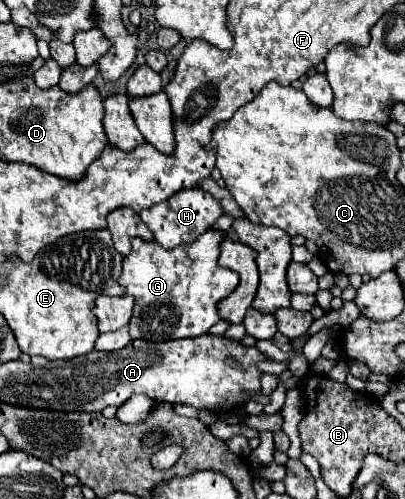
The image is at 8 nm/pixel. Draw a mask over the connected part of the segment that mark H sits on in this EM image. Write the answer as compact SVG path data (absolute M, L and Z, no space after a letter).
M200 188L180 190L176 196L140 212L140 218L152 230L156 242L160 242L168 250L176 248L180 244L194 242L200 234L204 234L208 228L212 228L212 224L220 216L222 216L222 206L214 200L214 196L210 196L208 192L204 192Z

